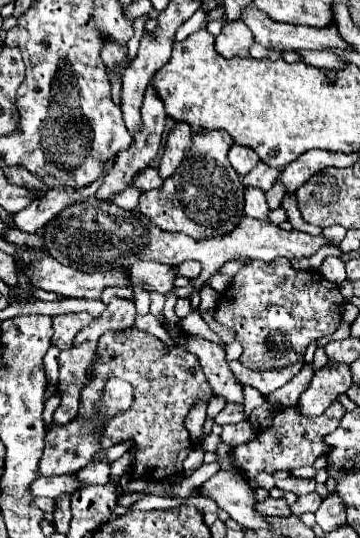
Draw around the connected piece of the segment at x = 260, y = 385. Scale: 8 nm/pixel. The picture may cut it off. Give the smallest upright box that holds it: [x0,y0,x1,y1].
[228,358,304,396]

